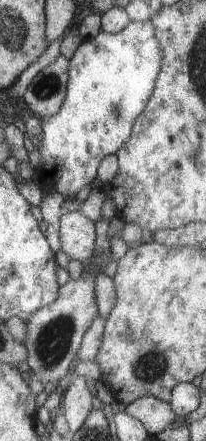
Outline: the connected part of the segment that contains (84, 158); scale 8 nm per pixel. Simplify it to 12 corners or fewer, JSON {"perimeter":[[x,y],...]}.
{"perimeter":[[150,20],[82,40],[32,182],[64,200],[131,136],[160,59]]}

